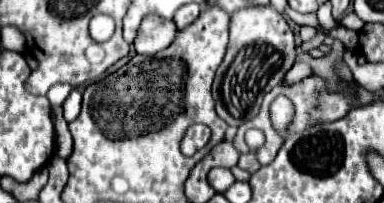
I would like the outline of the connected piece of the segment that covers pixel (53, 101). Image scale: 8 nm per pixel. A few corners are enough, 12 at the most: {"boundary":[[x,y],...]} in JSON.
{"boundary":[[54,85],[48,91],[48,101],[52,109],[60,107],[70,85]]}

